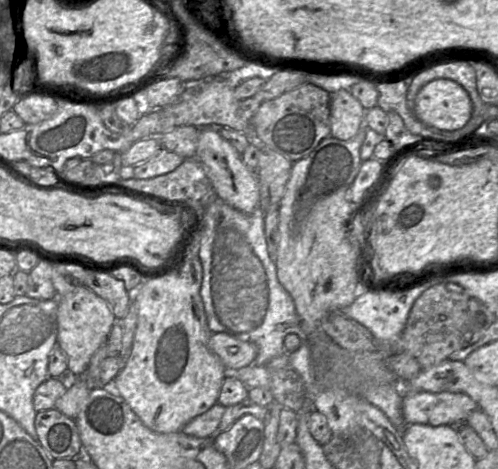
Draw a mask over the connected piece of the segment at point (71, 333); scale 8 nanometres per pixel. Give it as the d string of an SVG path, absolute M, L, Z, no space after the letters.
M85 286L75 288L57 300L57 344L67 357L67 373L80 375L88 368L95 352L106 344L117 319L107 302Z

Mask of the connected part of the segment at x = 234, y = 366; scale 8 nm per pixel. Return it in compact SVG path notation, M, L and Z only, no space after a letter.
M222 332L211 334L209 347L228 372L235 372L253 364L258 354L255 344L235 339Z

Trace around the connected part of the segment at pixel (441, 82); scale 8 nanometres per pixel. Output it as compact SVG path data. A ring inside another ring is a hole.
M437 78L419 90L414 101L414 114L427 126L454 131L469 121L472 103L459 83Z

